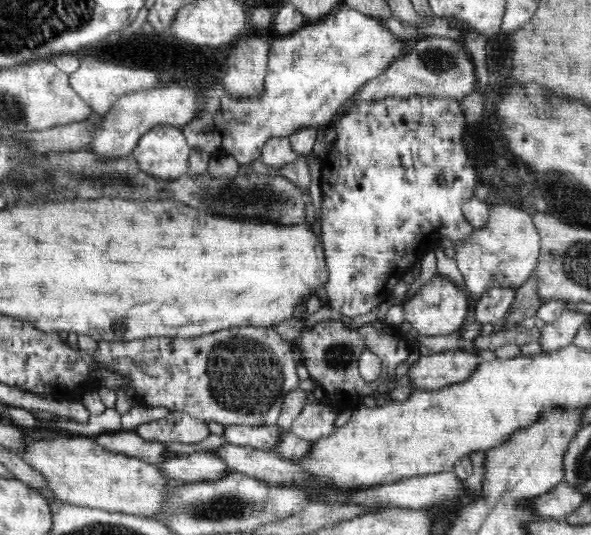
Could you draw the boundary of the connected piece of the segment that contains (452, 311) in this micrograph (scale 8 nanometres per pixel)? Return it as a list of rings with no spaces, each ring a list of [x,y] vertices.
[[[435,275],[414,293],[414,297],[410,301],[402,304],[402,307],[406,311],[405,320],[412,326],[413,334],[421,337],[450,335],[454,331],[460,330],[469,305],[462,287],[440,275]]]

